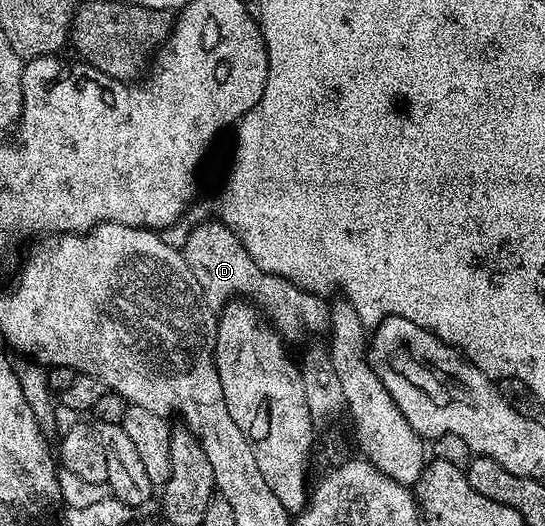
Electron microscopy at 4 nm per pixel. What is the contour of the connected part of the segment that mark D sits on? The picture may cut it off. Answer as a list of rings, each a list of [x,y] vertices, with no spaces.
[[[213,220],[205,226],[194,227],[188,234],[188,243],[182,246],[182,253],[190,272],[194,272],[194,280],[202,287],[202,296],[208,306],[223,308],[233,300],[251,302],[285,340],[320,334],[323,330],[325,333],[329,329],[332,320],[329,303],[321,295],[306,292],[282,276],[262,272],[238,236],[234,236],[223,222]]]

